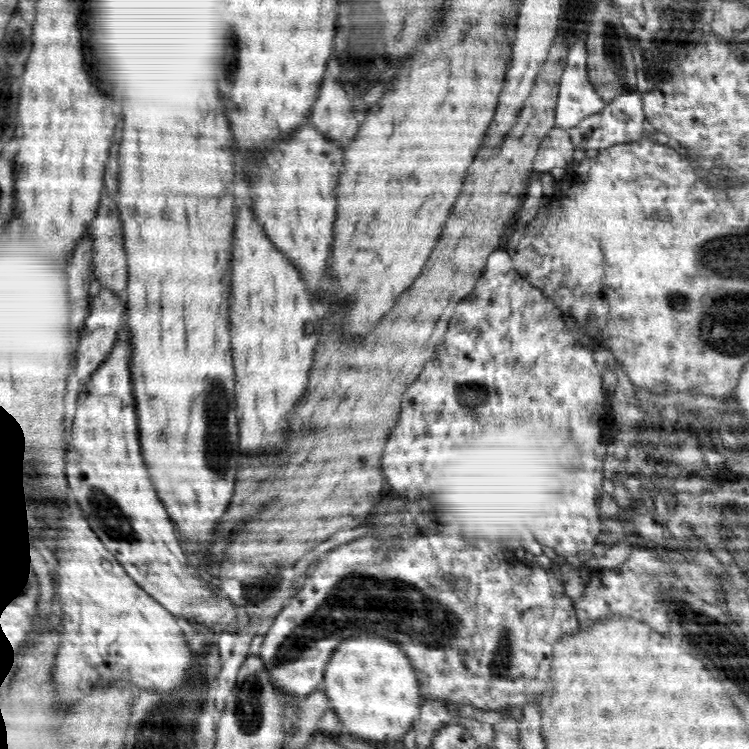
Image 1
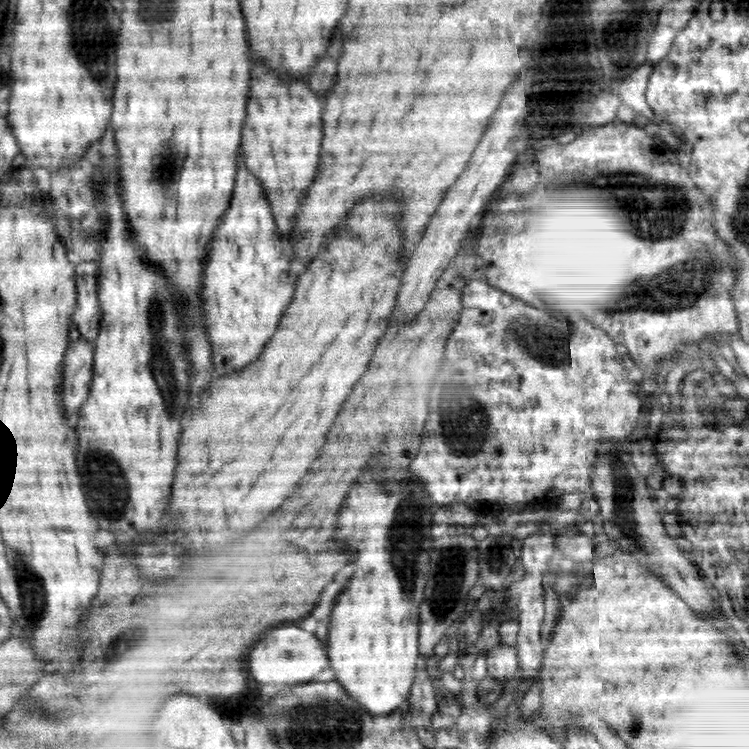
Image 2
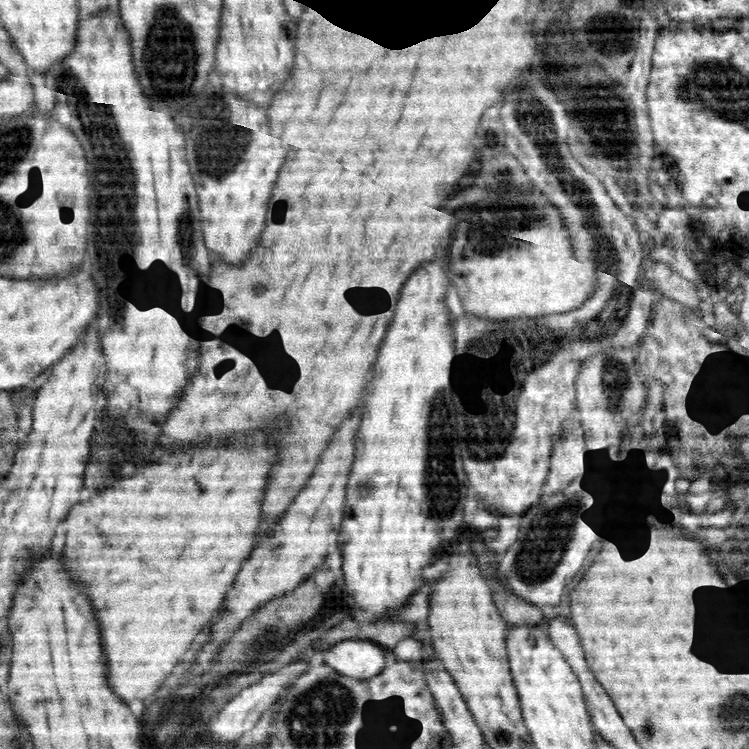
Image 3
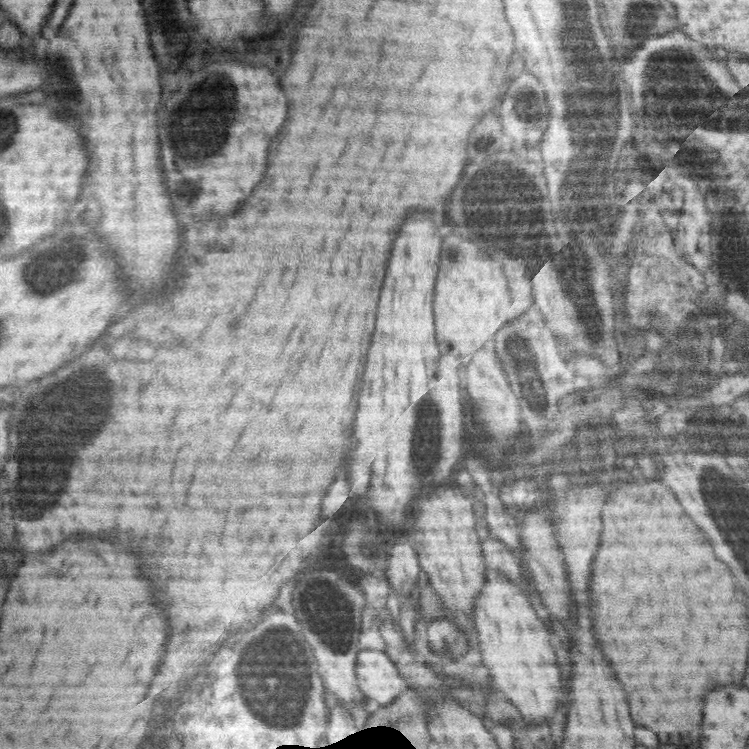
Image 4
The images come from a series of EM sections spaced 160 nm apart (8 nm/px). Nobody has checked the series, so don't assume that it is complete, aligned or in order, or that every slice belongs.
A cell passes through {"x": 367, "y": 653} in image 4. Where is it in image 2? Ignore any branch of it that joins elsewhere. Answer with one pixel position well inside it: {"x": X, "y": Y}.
{"x": 289, "y": 654}

